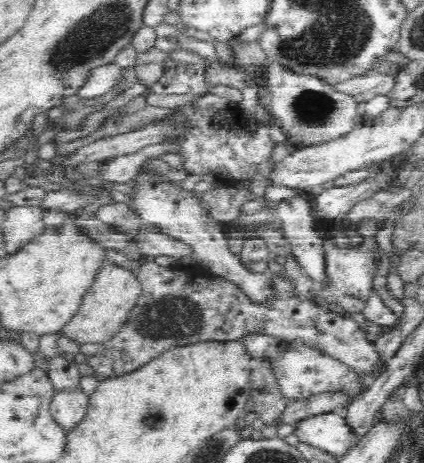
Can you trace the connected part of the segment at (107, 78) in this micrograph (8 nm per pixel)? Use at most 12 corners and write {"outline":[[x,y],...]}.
{"outline":[[98,66],[78,90],[79,98],[113,94],[122,68]]}

